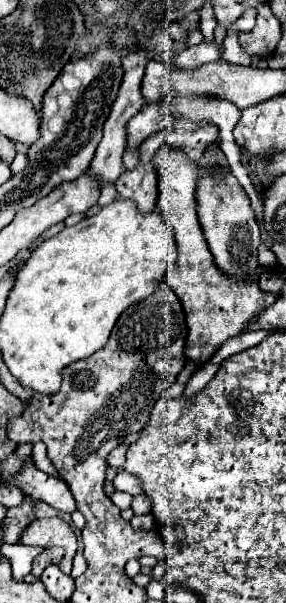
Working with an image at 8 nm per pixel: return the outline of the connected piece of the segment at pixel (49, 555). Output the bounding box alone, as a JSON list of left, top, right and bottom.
[32,547,64,577]

